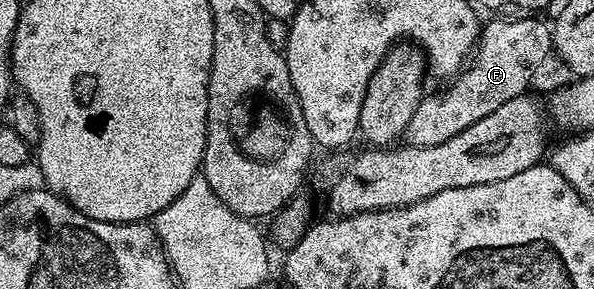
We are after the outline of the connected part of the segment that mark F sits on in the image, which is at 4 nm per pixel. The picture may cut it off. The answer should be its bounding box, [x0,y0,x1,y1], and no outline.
[403,16,553,148]

